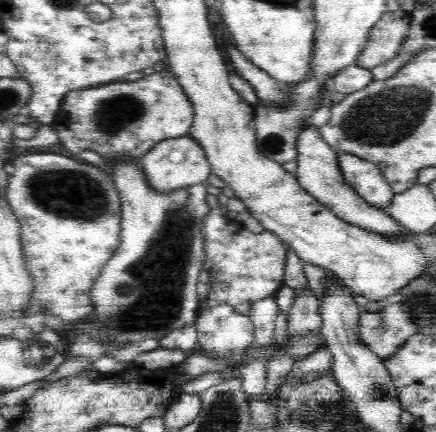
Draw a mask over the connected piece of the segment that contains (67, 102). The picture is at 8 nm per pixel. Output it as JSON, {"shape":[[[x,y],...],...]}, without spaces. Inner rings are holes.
{"shape":[[[166,68],[160,73],[145,75],[137,81],[128,81],[125,79],[116,82],[106,83],[100,87],[88,87],[80,90],[68,92],[60,104],[58,113],[55,113],[56,119],[51,121],[51,125],[57,131],[58,141],[56,148],[60,152],[70,157],[79,159],[79,154],[88,149],[94,151],[102,157],[102,164],[115,162],[116,159],[138,159],[143,157],[148,151],[164,141],[176,137],[189,135],[192,127],[194,110],[188,96],[183,88],[177,82],[175,75]]]}

